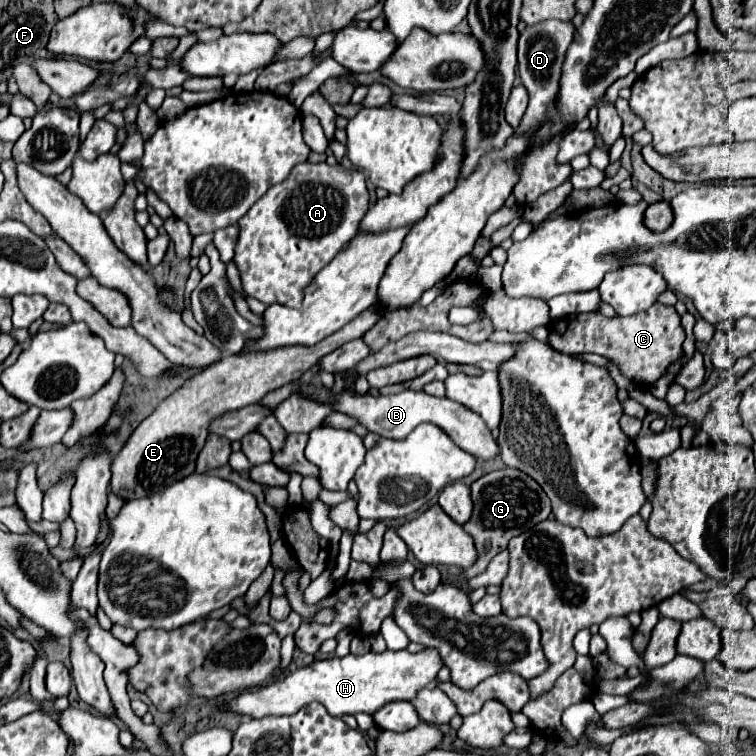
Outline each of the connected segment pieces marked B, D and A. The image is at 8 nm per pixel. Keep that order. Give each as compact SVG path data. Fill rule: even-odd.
M345 391L339 397L339 401L335 403L335 409L341 413L347 413L351 417L357 417L361 425L365 425L369 431L373 431L381 437L403 439L417 425L431 421L431 423L439 425L463 451L475 455L477 459L489 461L489 459L495 459L499 455L499 445L495 445L495 437L491 435L487 425L483 425L479 415L471 413L467 407L463 407L457 401L451 401L447 397L441 399L441 397L427 395L423 391L403 391L399 395L371 395L371 393L367 393L367 395L351 397Z
M543 21L533 27L527 27L521 33L517 69L525 89L529 91L529 107L515 133L527 133L527 129L535 129L539 121L547 121L547 109L551 107L551 101L555 101L555 93L559 93L559 77L563 75L563 57L567 53L567 45L571 45L573 35L575 25L563 21Z
M301 163L297 165L287 181L269 187L269 191L239 219L241 233L235 247L235 263L241 271L241 285L249 297L263 301L265 305L281 303L287 307L301 307L303 289L311 283L317 271L321 271L339 249L351 241L359 229L359 221L369 209L369 191L365 175L357 169L335 167L337 175L333 177L333 167L327 163Z

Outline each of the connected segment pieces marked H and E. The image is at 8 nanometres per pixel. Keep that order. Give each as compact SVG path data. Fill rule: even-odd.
M425 647L417 653L387 649L383 653L331 657L295 669L283 681L273 681L271 685L263 685L253 691L243 691L237 699L233 699L227 705L227 709L249 717L291 715L303 709L303 705L319 701L331 715L337 717L347 713L375 713L391 701L413 701L419 689L433 685L437 681L437 673L441 667L443 659L439 657L439 651L433 647Z
M371 307L363 311L359 317L355 317L351 323L347 323L343 329L339 329L339 333L333 333L331 337L319 341L319 345L313 345L311 349L295 345L261 353L247 353L243 357L227 355L219 359L215 365L209 365L207 369L185 379L181 387L177 387L167 399L163 399L157 405L157 409L139 423L139 427L129 435L123 449L113 459L111 493L115 493L123 501L141 499L161 493L175 481L189 477L191 473L195 473L197 457L205 447L207 437L211 435L209 427L211 421L215 421L215 417L229 411L237 411L251 403L259 403L269 391L299 379L305 371L317 365L321 357L335 351L339 345L363 337L379 319L381 313L375 307Z

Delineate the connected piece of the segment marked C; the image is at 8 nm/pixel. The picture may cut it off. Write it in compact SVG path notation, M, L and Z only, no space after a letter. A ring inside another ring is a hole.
M659 303L631 317L605 317L601 313L567 315L553 323L553 331L549 337L549 345L565 355L597 353L613 359L621 367L623 375L627 375L633 383L641 387L649 387L675 359L679 359L683 341L685 331L681 327L681 315L675 311L675 307Z

